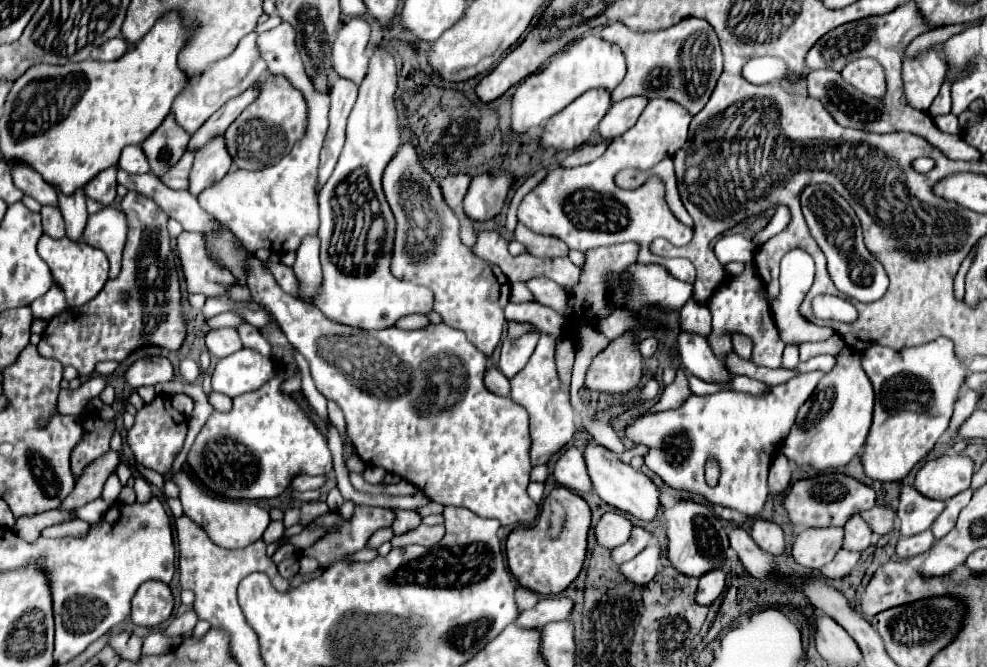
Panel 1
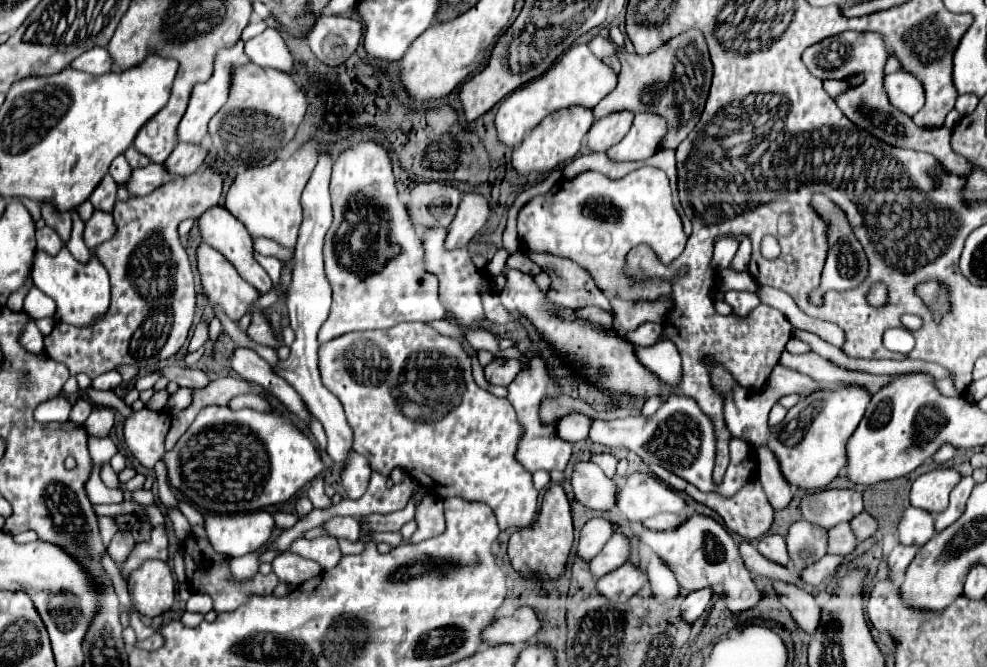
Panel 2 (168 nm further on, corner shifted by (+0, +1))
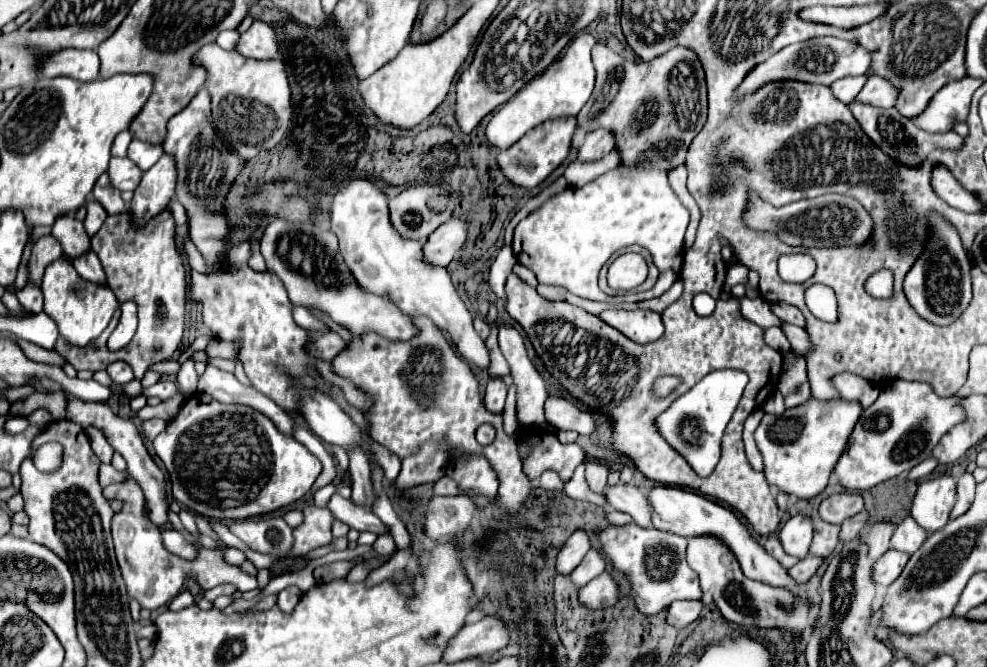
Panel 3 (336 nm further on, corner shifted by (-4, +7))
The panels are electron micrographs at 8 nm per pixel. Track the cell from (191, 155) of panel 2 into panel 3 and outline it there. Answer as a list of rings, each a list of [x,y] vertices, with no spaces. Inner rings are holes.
[[[165,153],[143,177],[141,185],[135,189],[131,201],[131,215],[137,223],[145,223],[149,217],[161,213],[169,205],[177,187],[177,165],[175,157]]]

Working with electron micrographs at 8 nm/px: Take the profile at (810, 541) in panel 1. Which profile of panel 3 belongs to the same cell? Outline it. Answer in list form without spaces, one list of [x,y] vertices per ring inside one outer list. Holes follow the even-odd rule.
[[[795,515],[791,517],[781,533],[779,539],[783,543],[783,549],[799,559],[805,559],[813,541],[813,519],[807,515]]]

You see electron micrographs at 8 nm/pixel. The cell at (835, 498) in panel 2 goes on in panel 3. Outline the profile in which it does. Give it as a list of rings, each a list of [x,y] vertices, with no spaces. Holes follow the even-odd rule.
[[[837,493],[821,501],[819,517],[827,523],[843,523],[863,509],[863,497],[859,493]]]

